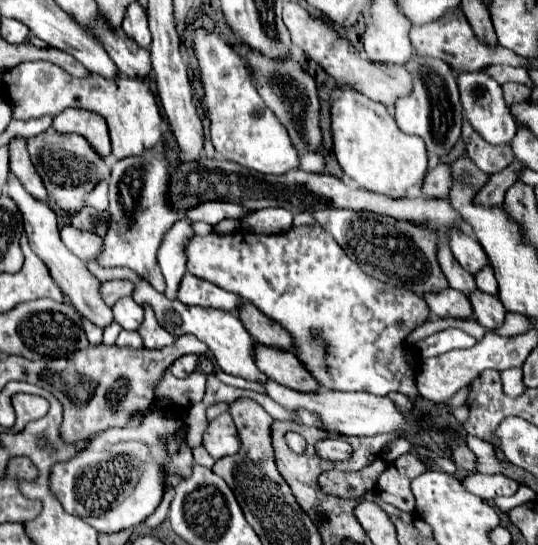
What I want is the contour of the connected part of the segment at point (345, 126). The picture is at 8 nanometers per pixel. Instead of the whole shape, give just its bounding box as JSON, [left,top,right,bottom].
[330,84,428,198]

